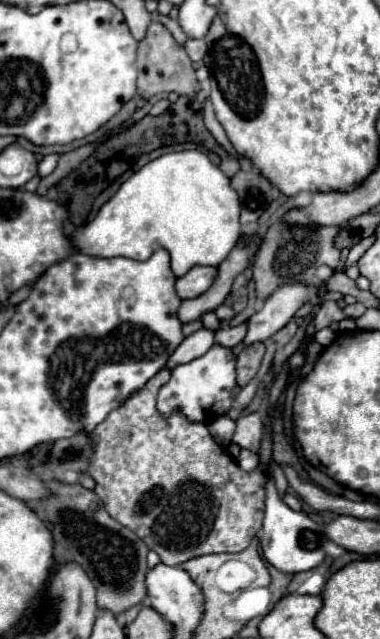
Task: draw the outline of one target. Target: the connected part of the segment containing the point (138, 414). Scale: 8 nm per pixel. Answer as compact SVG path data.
M169 369L160 370L142 390L138 390L138 394L130 396L90 432L94 454L88 464L88 474L96 482L94 492L102 500L106 512L126 528L134 530L150 550L158 552L164 564L180 566L202 554L242 552L250 544L262 528L266 476L262 468L256 468L254 472L242 470L234 458L214 442L206 424L186 422L178 412L170 414L170 418L158 414L156 394L170 377Z

